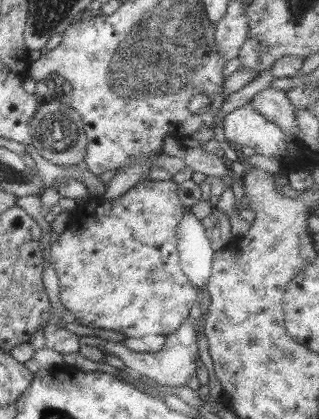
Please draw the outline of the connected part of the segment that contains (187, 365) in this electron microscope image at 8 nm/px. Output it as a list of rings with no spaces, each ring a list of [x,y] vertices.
[[[187,317],[176,331],[165,337],[165,344],[163,344],[161,350],[156,354],[131,352],[125,347],[122,347],[118,342],[107,342],[90,336],[80,336],[79,345],[97,347],[102,352],[104,351],[104,355],[112,355],[122,360],[122,363],[124,363],[132,375],[152,380],[162,390],[165,390],[170,387],[187,386],[187,381],[196,373],[195,364],[197,364],[199,356],[195,329],[195,321]]]

